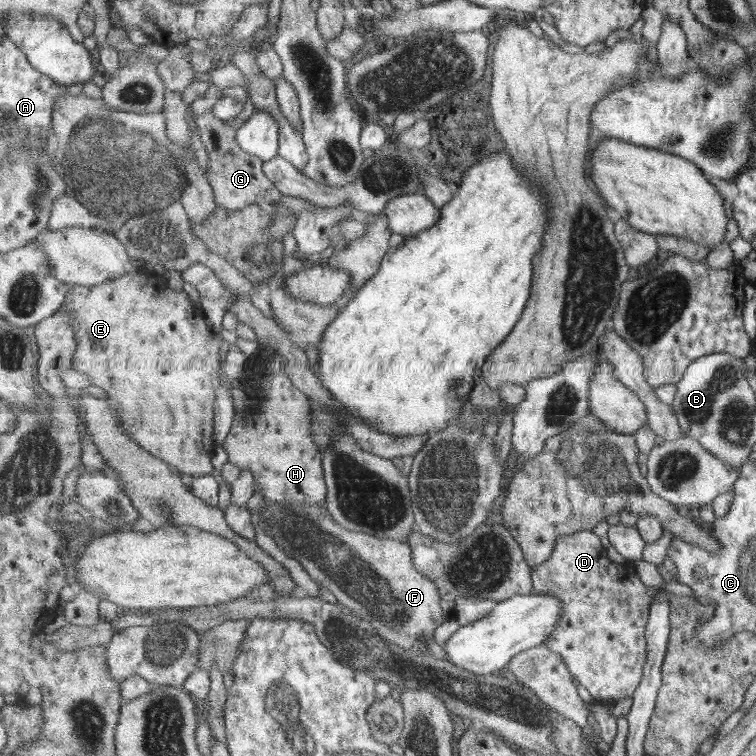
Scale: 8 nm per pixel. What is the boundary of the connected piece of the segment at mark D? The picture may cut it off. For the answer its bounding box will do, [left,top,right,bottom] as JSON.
[533,531,649,703]

